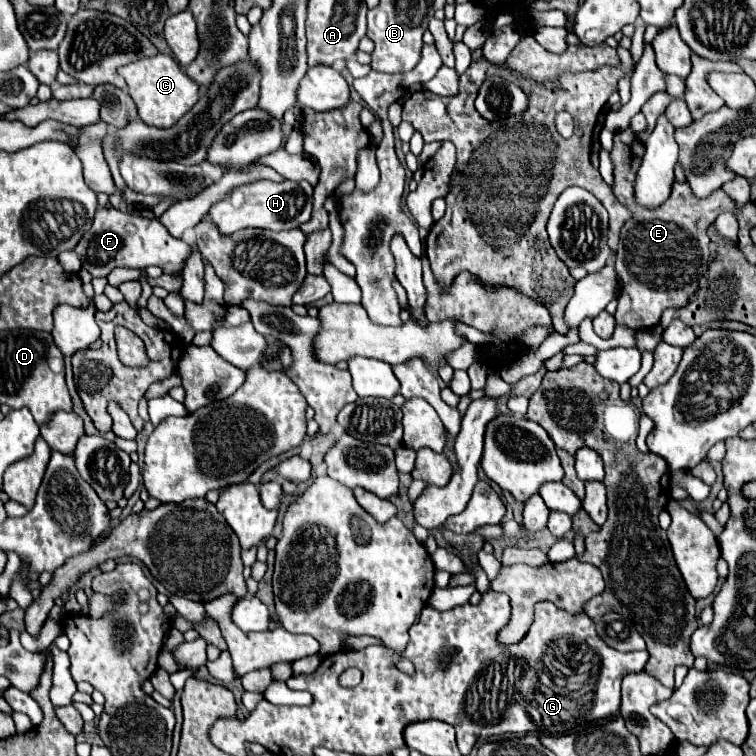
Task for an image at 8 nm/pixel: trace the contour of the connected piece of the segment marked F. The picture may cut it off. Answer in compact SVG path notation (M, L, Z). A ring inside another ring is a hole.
M104 207L96 211L94 223L88 233L82 235L76 245L76 253L82 257L82 267L92 273L92 277L106 277L114 267L134 267L146 269L148 265L158 265L164 273L178 277L184 269L192 247L182 239L176 239L158 219L140 217L134 213L124 213L114 207Z

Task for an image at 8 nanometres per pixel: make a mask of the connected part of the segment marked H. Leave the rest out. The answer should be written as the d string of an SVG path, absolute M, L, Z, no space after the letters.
M254 181L232 189L208 211L208 221L220 229L220 235L232 235L244 227L288 231L307 222L312 215L312 185L308 181Z

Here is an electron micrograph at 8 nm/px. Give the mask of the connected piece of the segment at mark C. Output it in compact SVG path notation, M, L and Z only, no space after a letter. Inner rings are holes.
M158 53L156 57L144 57L120 67L120 75L128 85L128 93L136 103L138 117L154 127L172 127L184 113L198 101L198 85L184 73L180 63L172 55Z

